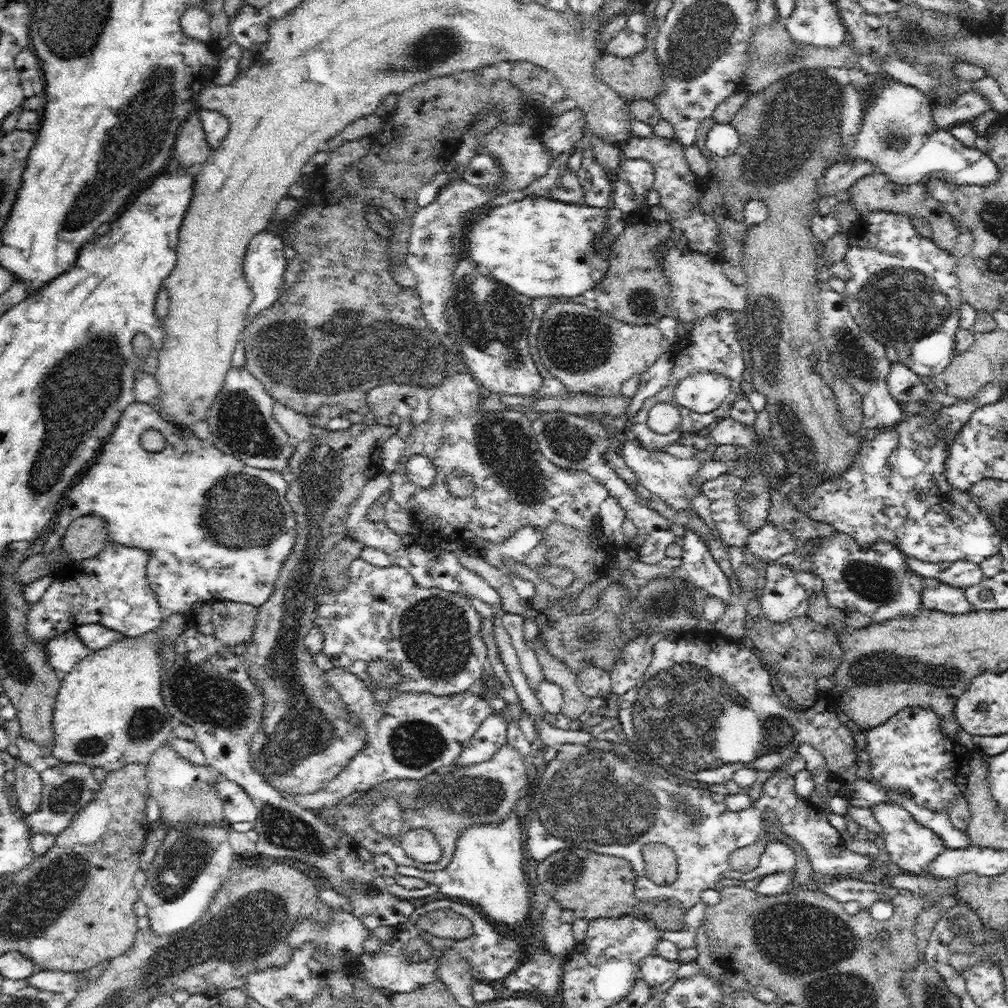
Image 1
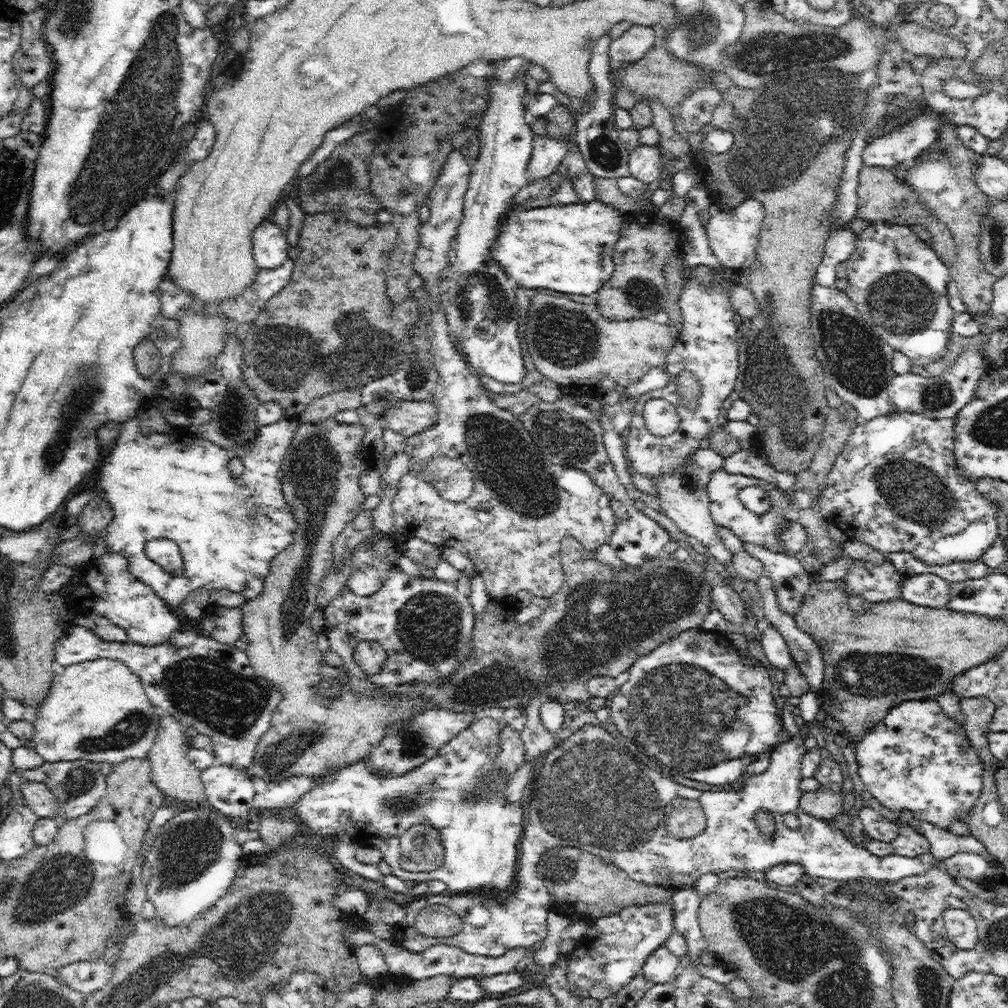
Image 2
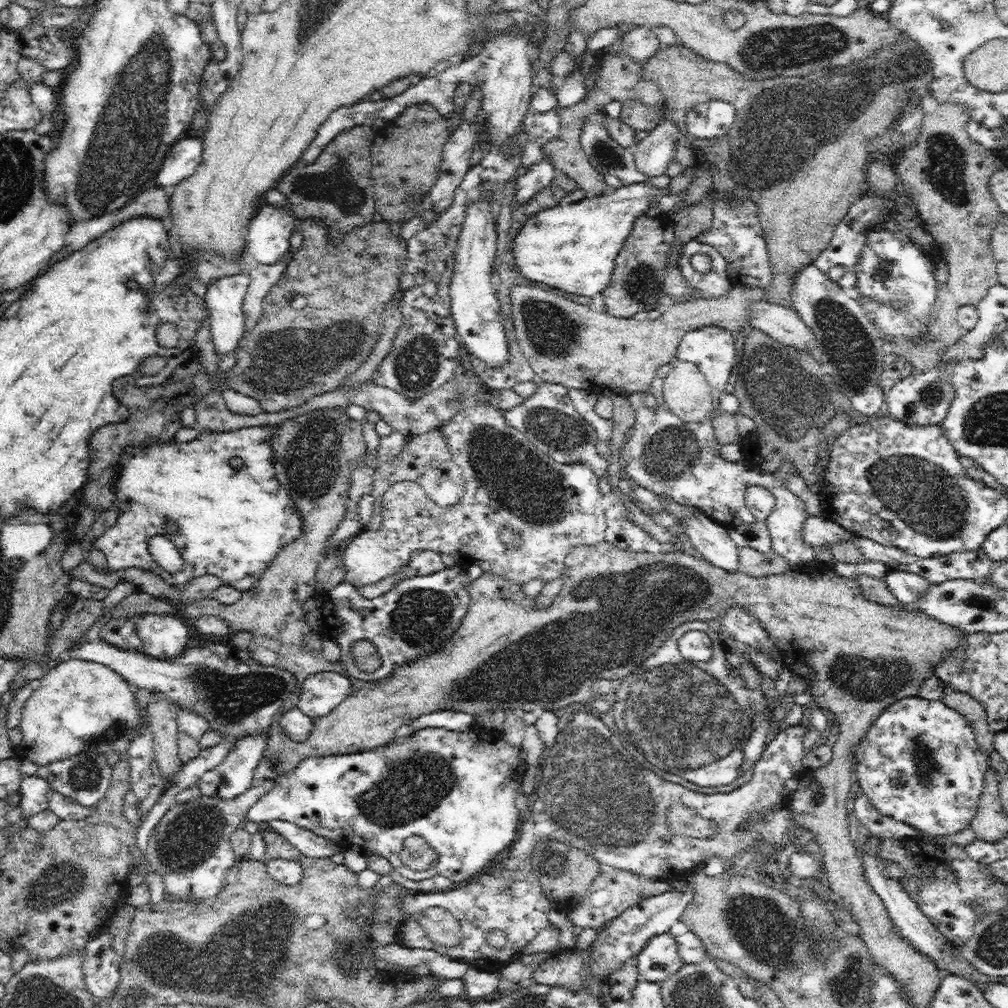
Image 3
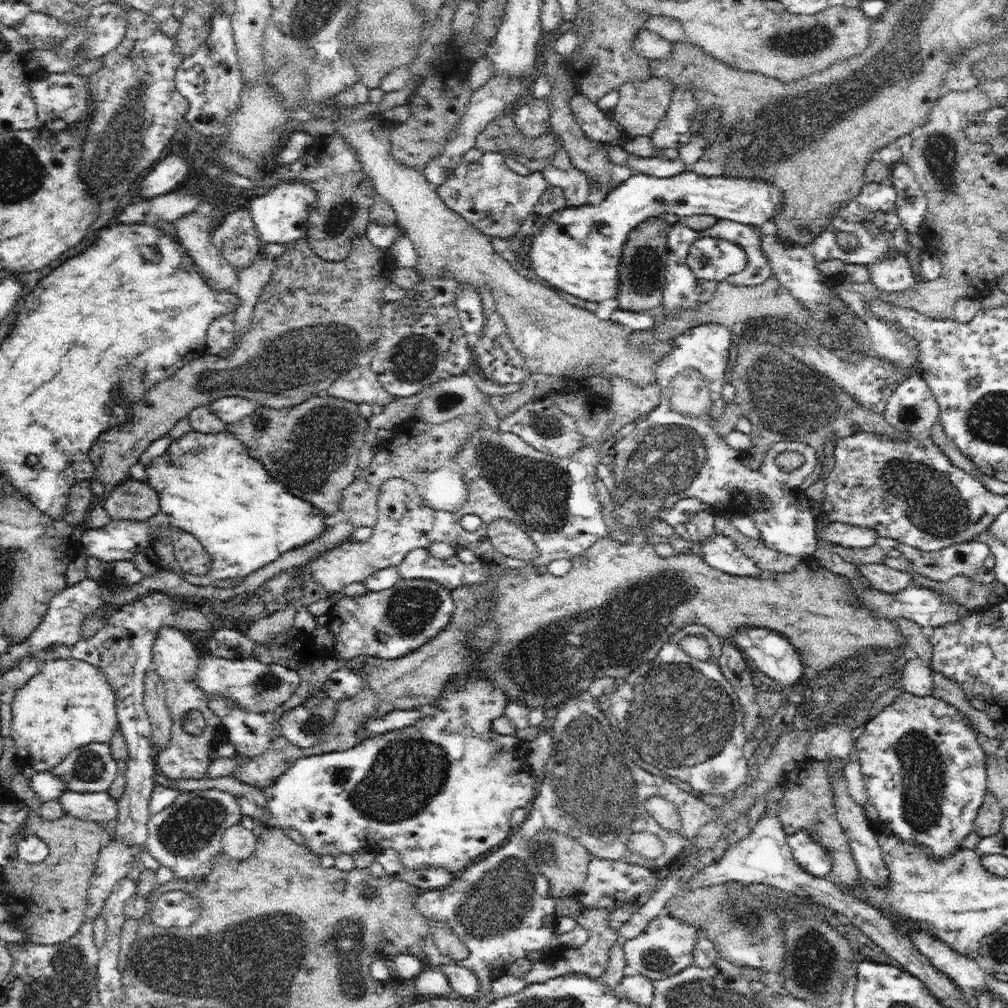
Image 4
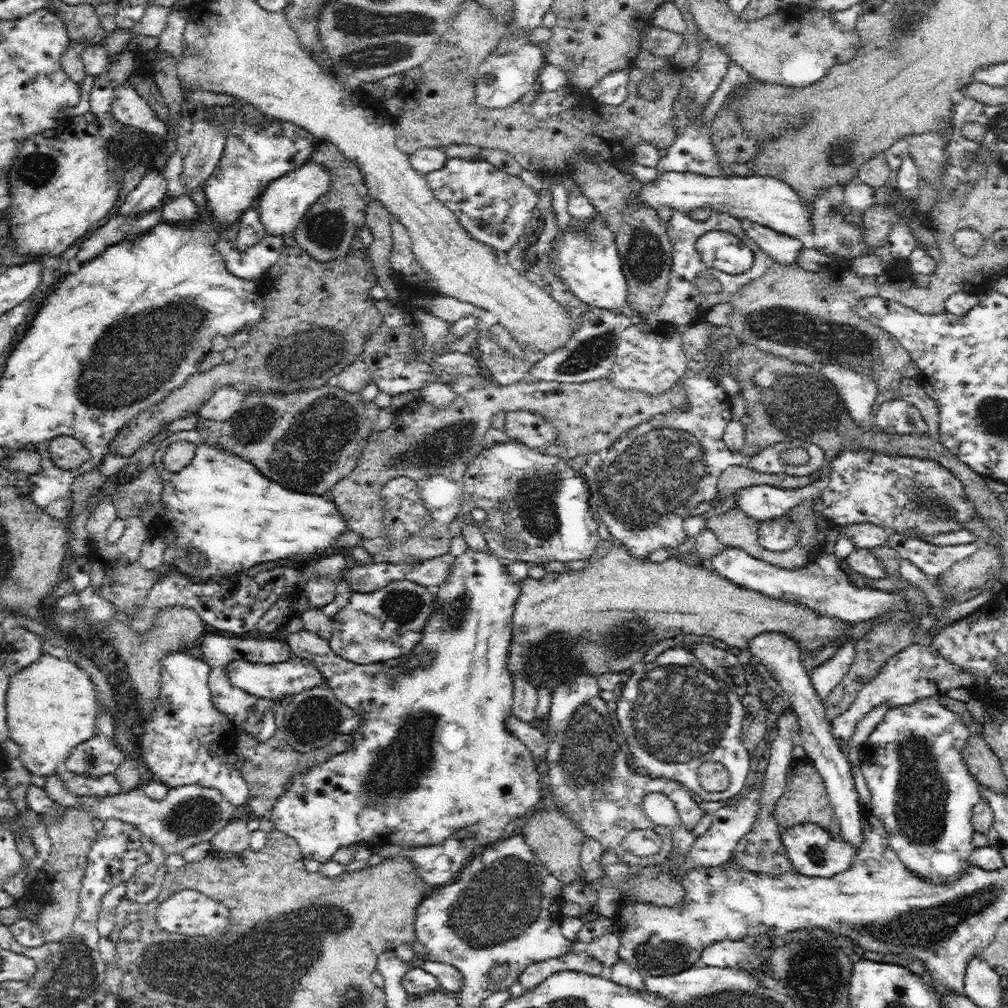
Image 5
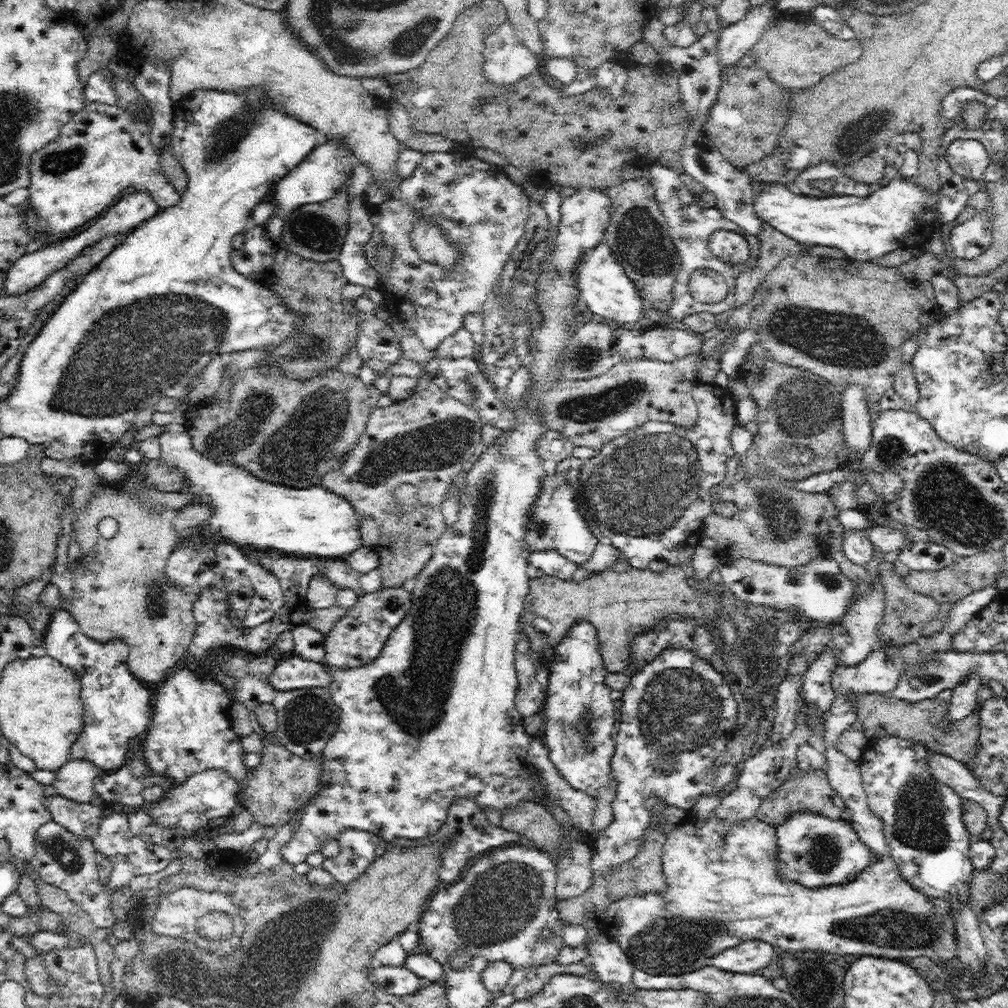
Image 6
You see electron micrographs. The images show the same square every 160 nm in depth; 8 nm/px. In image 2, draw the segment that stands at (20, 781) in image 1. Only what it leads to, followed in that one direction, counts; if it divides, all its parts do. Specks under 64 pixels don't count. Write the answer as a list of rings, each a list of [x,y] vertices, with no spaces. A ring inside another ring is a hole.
[[[25,780],[20,785],[23,804],[38,818],[57,817],[57,800],[52,791],[43,783]]]

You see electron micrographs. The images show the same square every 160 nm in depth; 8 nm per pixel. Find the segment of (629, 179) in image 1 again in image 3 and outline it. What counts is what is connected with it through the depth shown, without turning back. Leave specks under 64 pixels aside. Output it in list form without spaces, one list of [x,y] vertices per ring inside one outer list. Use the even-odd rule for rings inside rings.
[[[660,119],[658,124],[647,132],[646,138],[635,144],[633,148],[635,151],[635,167],[646,176],[662,176],[666,173],[668,164],[676,160],[675,152],[677,151],[677,144],[680,143],[680,138],[682,138],[682,134],[673,120]]]

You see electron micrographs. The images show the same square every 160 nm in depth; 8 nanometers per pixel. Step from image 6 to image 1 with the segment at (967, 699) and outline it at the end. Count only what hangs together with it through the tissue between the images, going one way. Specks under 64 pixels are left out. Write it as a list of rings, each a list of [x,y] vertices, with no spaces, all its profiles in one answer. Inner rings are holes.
[[[929,706],[902,708],[884,724],[868,729],[866,741],[874,782],[890,791],[908,793],[924,808],[947,810],[948,804],[967,789],[971,750],[943,733],[940,717]]]

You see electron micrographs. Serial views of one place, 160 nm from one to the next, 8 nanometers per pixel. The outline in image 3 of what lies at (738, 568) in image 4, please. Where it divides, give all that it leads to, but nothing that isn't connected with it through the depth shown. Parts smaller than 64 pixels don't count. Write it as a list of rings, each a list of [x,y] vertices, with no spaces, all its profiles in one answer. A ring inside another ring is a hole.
[[[698,507],[682,521],[691,544],[702,558],[725,571],[737,570],[740,566],[738,548],[730,538],[727,526],[714,521]]]

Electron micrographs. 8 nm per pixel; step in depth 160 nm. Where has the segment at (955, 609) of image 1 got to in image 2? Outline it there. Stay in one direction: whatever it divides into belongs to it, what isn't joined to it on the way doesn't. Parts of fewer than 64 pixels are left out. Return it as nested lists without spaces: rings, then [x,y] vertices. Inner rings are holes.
[[[936,573],[904,577],[901,598],[915,605],[946,608],[950,602],[949,582]]]

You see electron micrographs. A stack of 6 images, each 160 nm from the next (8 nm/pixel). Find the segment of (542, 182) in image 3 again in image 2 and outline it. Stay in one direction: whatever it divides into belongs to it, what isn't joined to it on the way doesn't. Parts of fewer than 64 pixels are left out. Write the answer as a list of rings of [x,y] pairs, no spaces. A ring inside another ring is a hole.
[[[548,135],[535,137],[528,162],[533,181],[553,175],[568,152],[569,144],[564,139],[550,138]]]

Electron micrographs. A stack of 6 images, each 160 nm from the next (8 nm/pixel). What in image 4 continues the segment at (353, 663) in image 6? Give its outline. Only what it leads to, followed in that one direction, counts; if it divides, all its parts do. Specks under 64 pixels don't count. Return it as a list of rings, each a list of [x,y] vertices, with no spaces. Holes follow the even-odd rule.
[[[402,579],[386,590],[344,595],[333,603],[328,616],[334,626],[333,650],[348,663],[360,656],[386,660],[406,656],[430,642],[448,626],[456,608],[451,591],[432,580]]]

